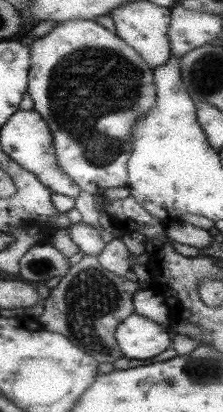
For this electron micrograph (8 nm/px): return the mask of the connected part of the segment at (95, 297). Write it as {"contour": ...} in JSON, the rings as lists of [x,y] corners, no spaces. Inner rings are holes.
{"contour":[[[83,255],[77,264],[66,270],[57,285],[50,289],[49,295],[42,302],[42,313],[34,321],[49,332],[63,334],[75,346],[81,346],[85,354],[93,356],[93,360],[111,364],[123,358],[113,334],[117,324],[133,313],[132,296],[137,290],[137,282],[131,282],[101,268],[97,257]]]}

